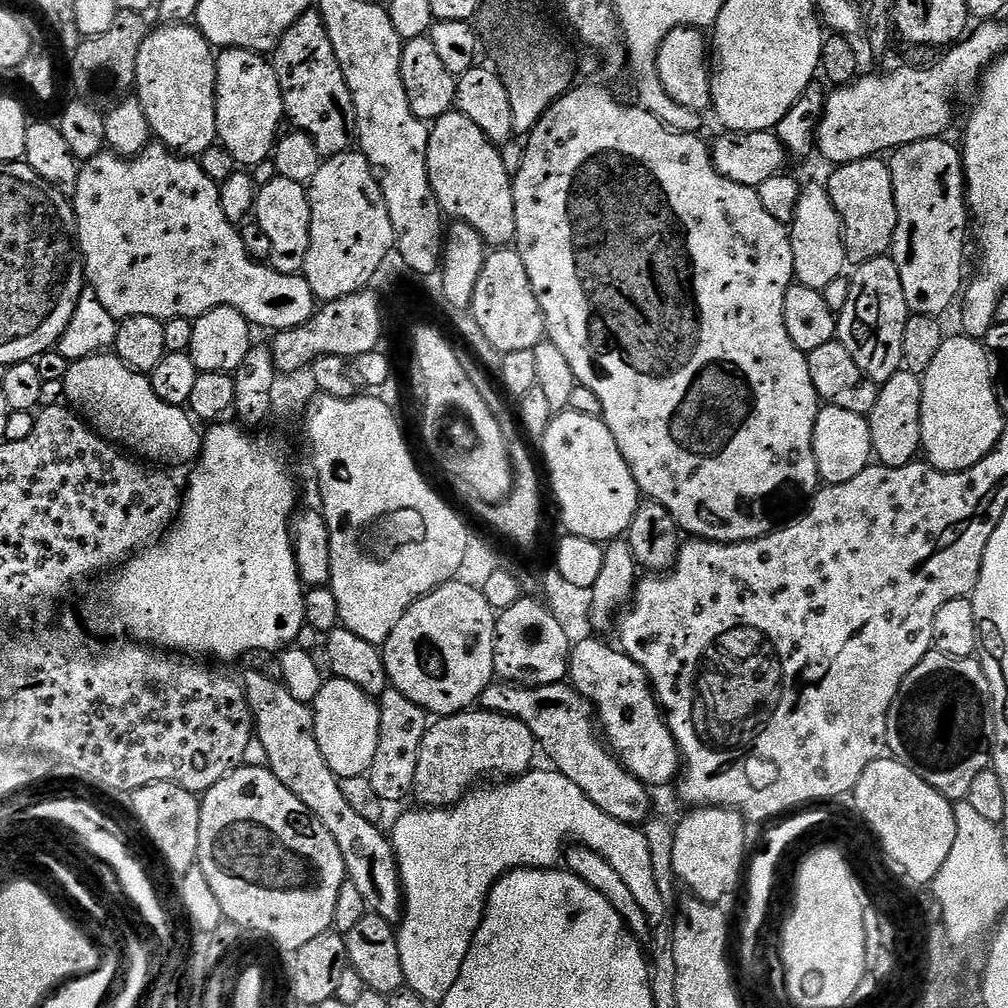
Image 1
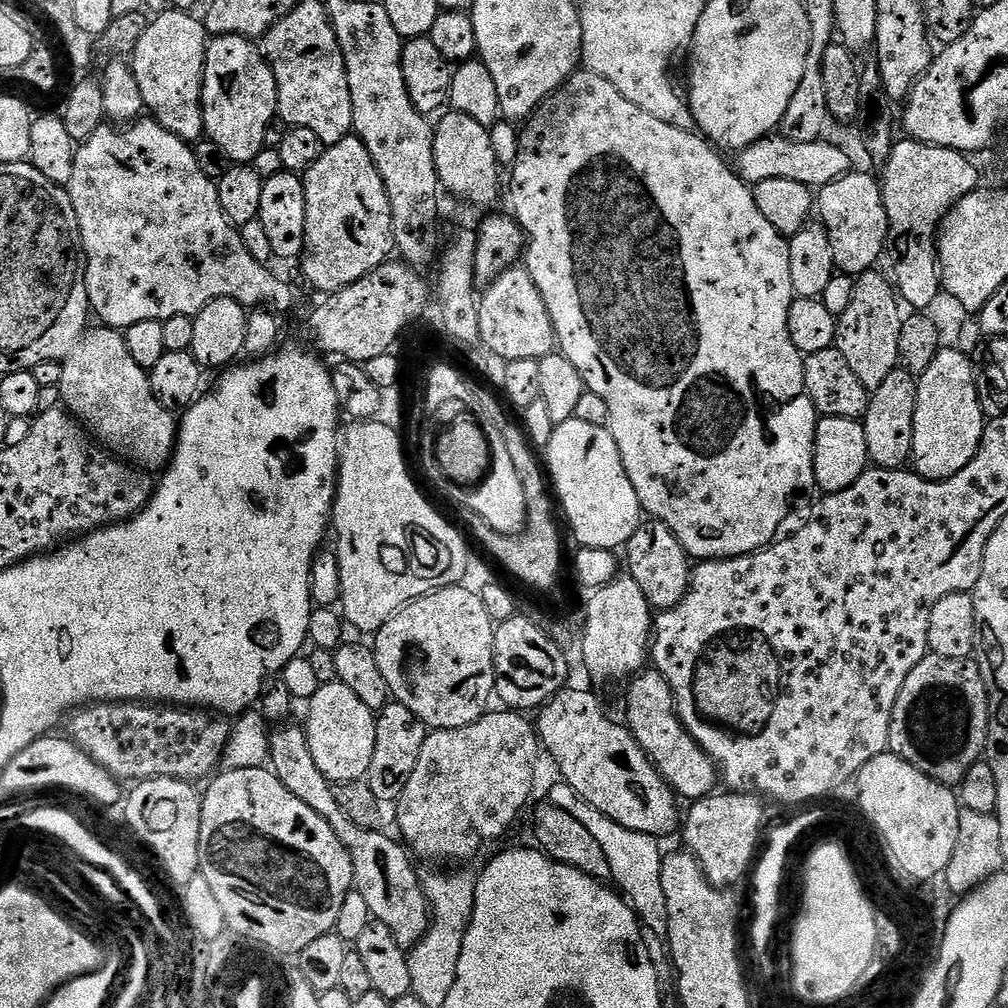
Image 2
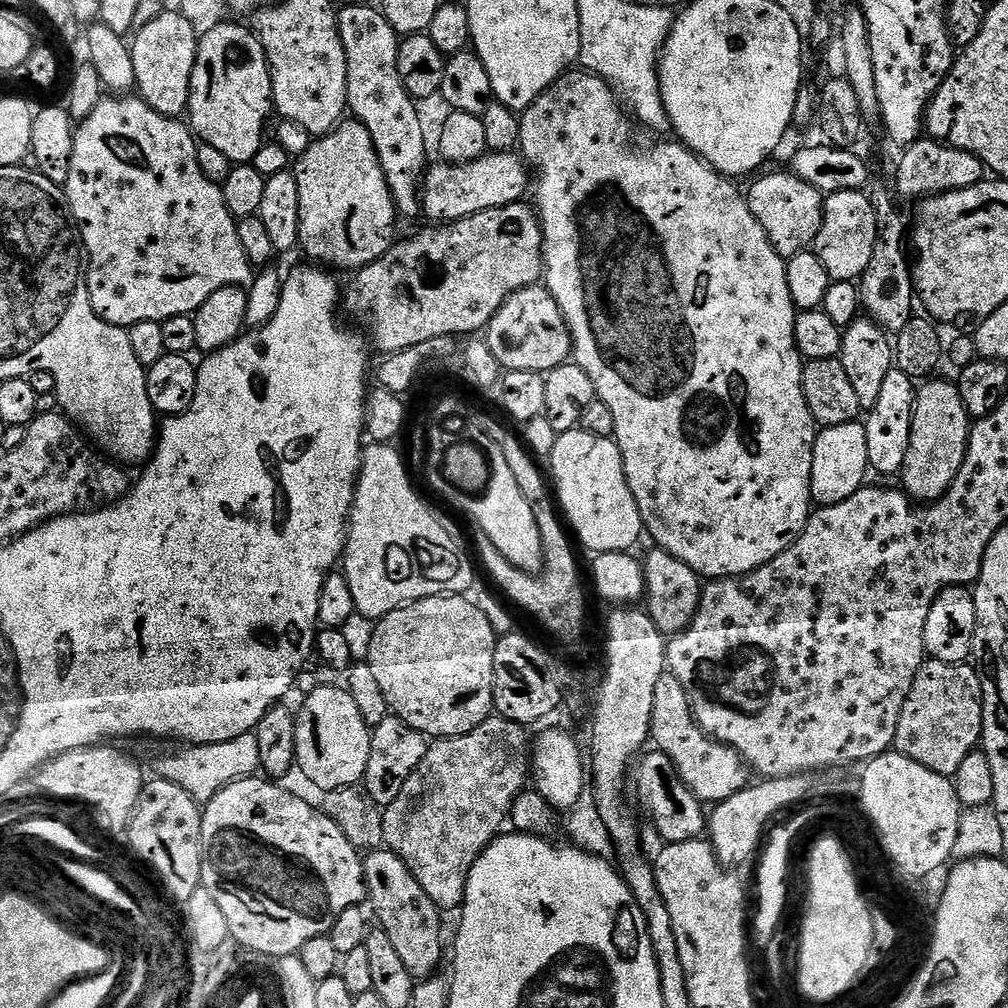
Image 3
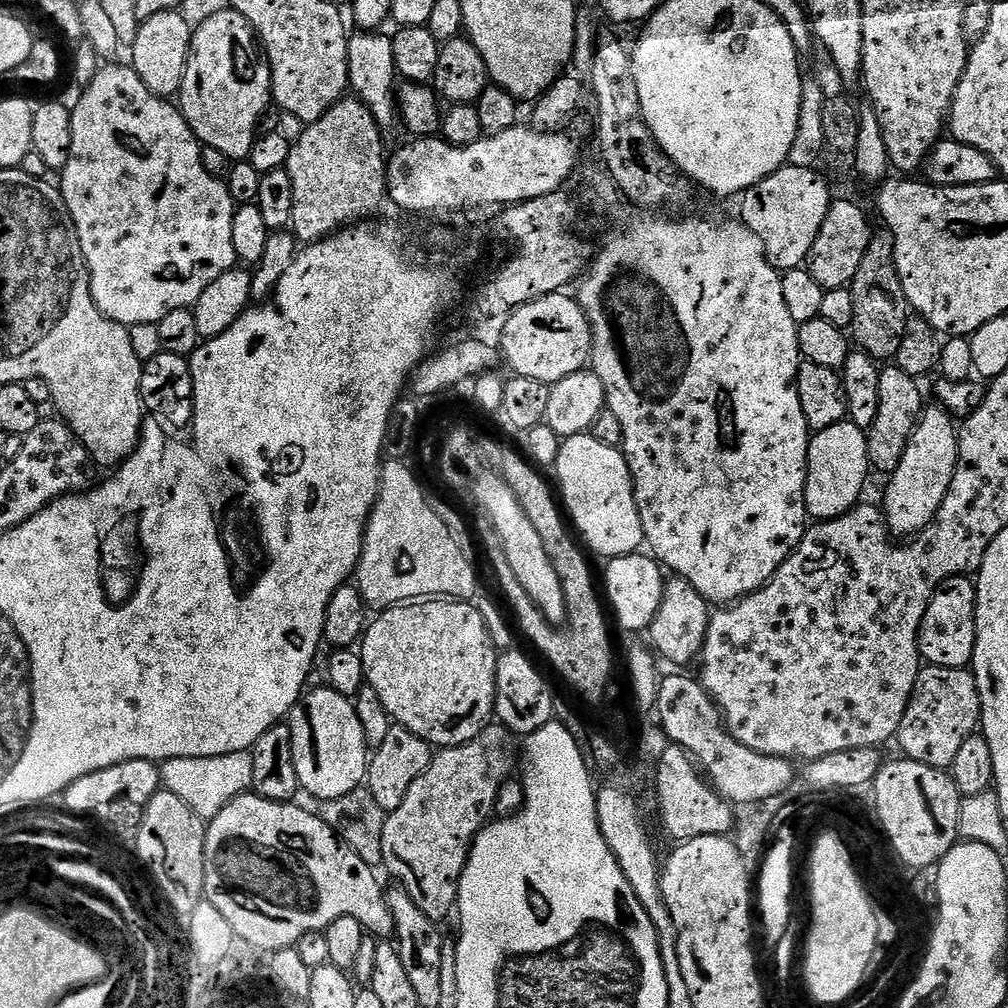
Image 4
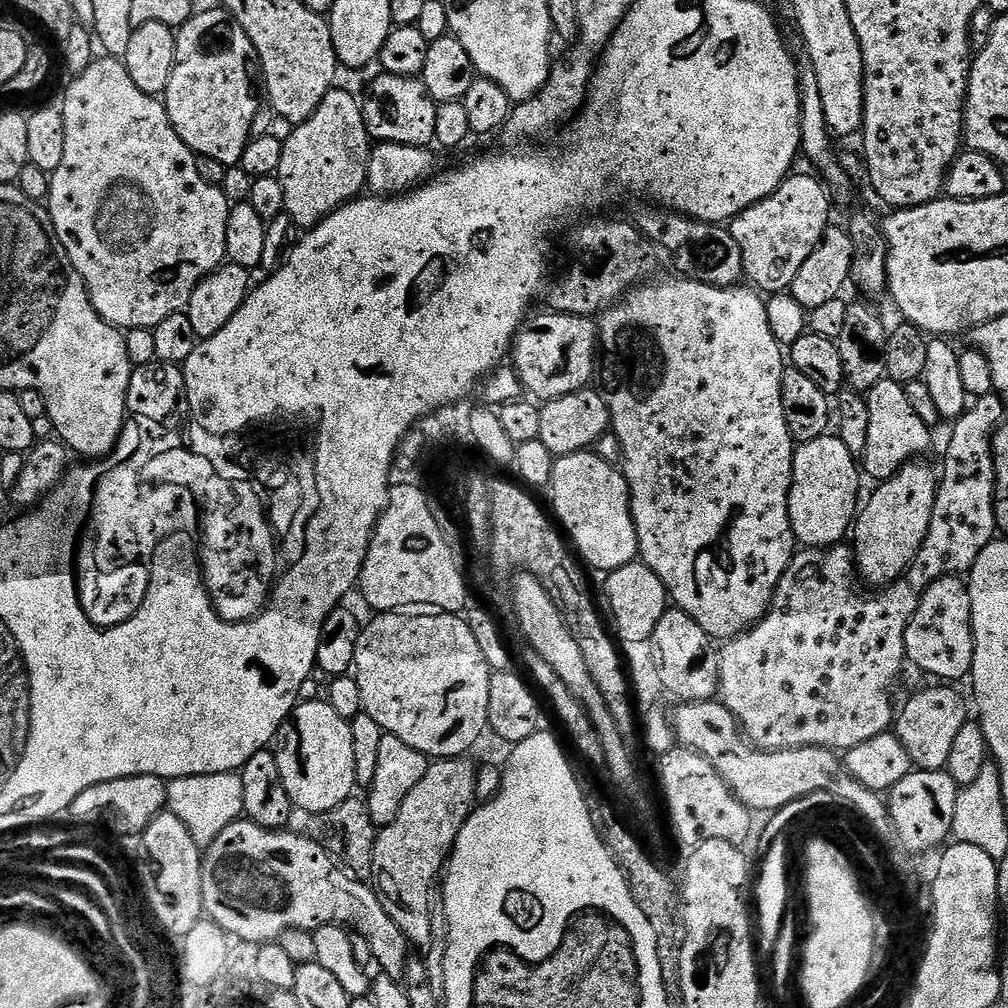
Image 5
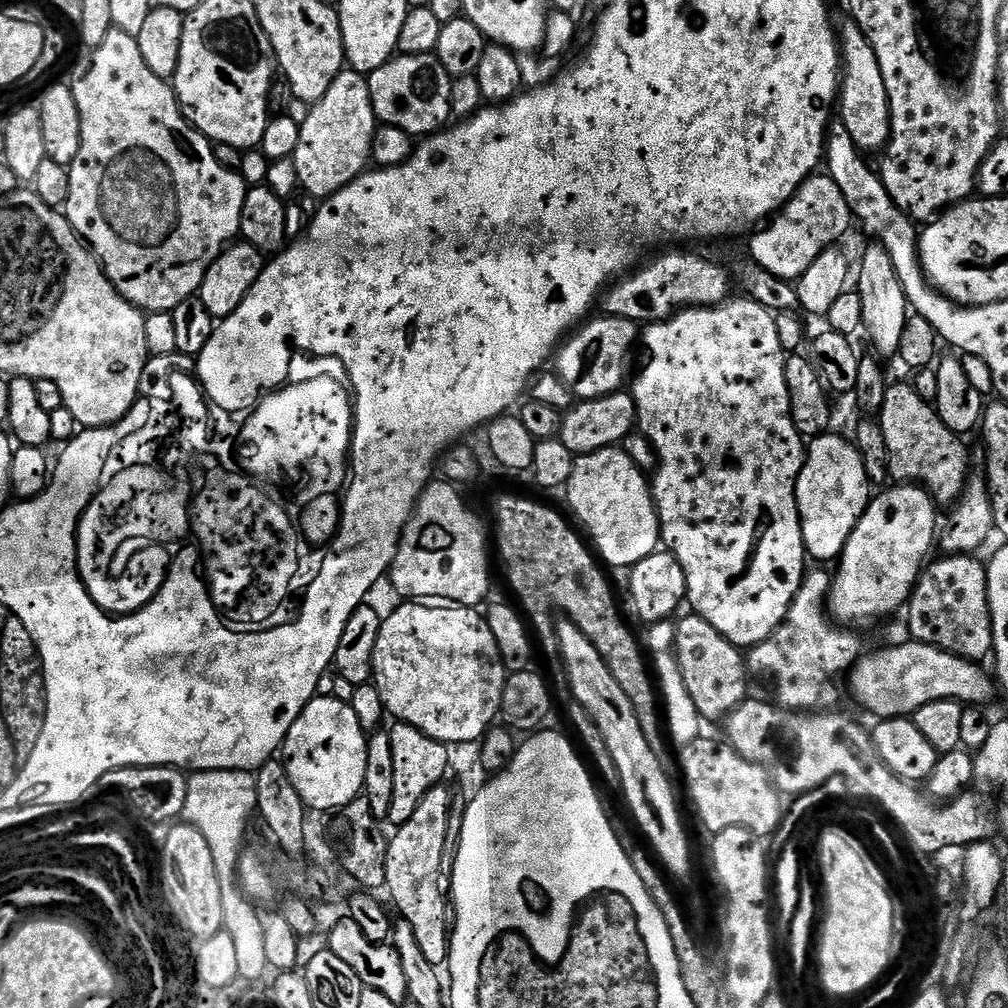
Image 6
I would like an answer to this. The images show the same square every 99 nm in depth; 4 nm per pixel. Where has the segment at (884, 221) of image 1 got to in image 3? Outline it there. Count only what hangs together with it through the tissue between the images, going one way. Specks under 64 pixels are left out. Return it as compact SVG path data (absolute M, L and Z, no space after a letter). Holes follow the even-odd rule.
M842 190L827 193L824 201L824 225L818 230L814 251L822 266L826 266L829 281L859 281L873 257L878 238L878 218L867 191Z

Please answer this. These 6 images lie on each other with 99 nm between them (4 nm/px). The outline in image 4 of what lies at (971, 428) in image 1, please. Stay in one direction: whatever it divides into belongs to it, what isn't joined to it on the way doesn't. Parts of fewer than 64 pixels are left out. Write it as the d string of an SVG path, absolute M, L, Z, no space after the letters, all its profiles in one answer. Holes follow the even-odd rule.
M928 406L923 409L919 424L908 440L906 450L902 454L902 462L887 477L888 489L884 492L882 511L888 527L896 538L912 538L924 531L935 520L942 502L952 485L952 479L960 457L960 437L954 417L942 407Z

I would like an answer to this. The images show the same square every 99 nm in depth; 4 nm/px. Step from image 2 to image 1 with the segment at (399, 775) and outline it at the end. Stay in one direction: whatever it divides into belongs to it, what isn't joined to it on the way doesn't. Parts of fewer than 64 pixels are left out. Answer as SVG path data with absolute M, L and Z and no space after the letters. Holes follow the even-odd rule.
M389 686L379 696L380 733L378 734L378 750L374 750L374 762L367 770L370 786L389 805L413 795L414 774L418 774L418 754L422 750L422 738L426 738L430 723L429 713L425 712L418 702L410 702L406 694Z

